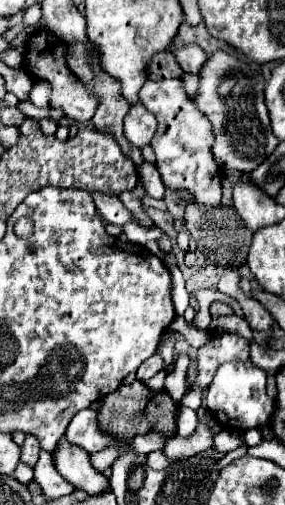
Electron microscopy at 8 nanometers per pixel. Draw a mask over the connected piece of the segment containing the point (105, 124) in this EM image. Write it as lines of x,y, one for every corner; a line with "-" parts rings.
103,71
103,89
99,89
97,99
99,99
99,107
95,111
95,117
91,119
93,125
103,133
111,133
119,143
119,147
123,149
123,155
129,157
135,169
139,171
141,165
145,163
145,159
141,157
141,149
131,147
123,135
123,117
129,111
129,103
123,99
119,91
119,83
113,77
109,77
105,71

